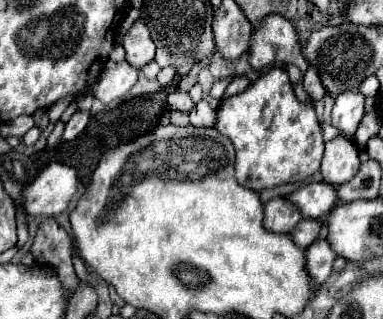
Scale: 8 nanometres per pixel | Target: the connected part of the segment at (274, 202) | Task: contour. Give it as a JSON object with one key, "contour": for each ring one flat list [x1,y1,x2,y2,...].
{"contour":[[275,197,265,205,265,229,275,233,291,233,295,225,303,219,297,205,287,197]]}

